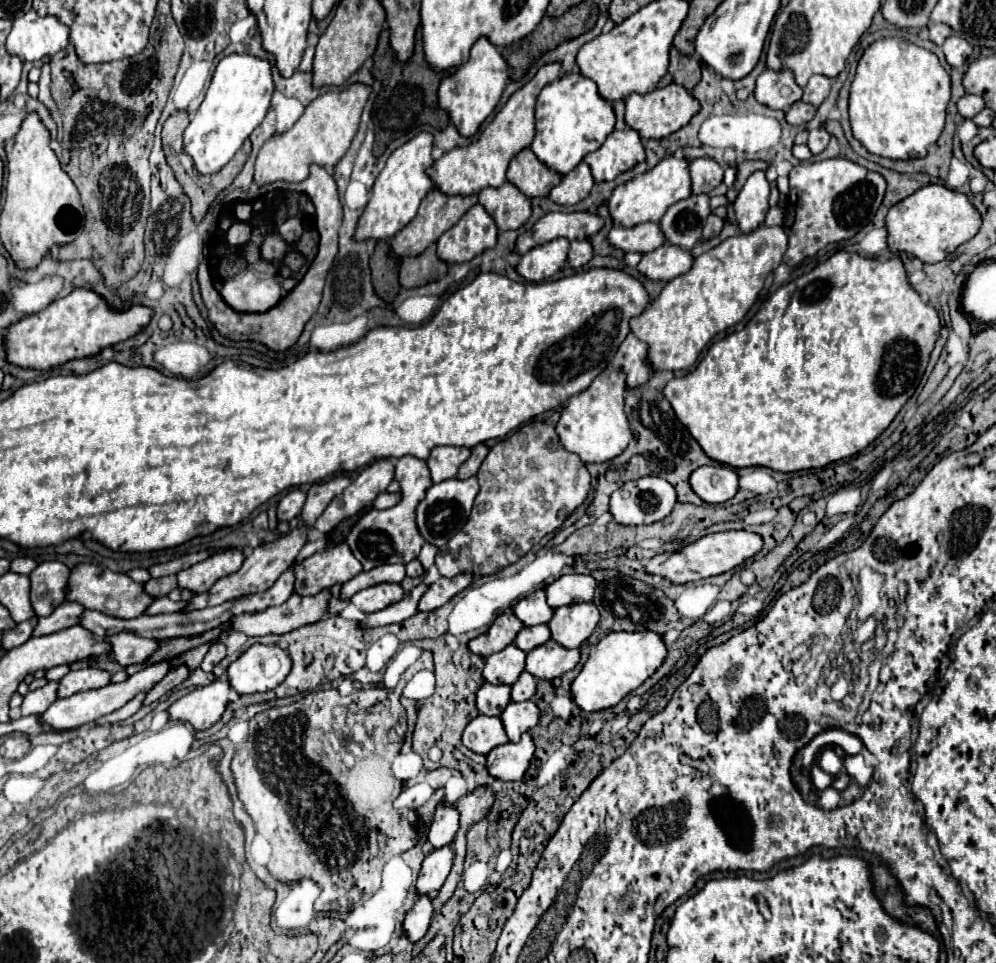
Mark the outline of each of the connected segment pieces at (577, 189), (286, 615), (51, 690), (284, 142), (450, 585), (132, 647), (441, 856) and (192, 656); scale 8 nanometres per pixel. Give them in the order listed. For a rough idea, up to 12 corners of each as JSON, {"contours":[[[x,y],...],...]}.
{"contours":[[[580,162],[550,190],[550,200],[570,206],[594,186],[590,166]],[[330,592],[292,594],[264,612],[232,618],[248,636],[284,634],[326,614]],[[58,682],[28,692],[22,716],[42,714],[56,700]],[[354,82],[306,106],[258,152],[256,184],[336,166],[372,88]],[[472,574],[440,578],[418,602],[436,610],[472,584]],[[128,632],[98,638],[110,644],[120,666],[140,664],[158,648],[156,640]],[[432,850],[416,880],[420,896],[440,890],[450,874],[454,850]],[[210,644],[198,646],[172,660],[172,668],[186,664],[190,674],[202,664]]]}

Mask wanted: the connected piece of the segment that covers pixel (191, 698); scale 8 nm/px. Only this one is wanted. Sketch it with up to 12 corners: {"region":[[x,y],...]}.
{"region":[[218,678],[176,700],[170,720],[206,730],[220,720],[230,684]]}

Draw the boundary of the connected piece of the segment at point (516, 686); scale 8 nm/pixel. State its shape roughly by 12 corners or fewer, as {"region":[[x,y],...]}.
{"region":[[522,672],[512,684],[512,700],[530,700],[536,692],[534,676]]}

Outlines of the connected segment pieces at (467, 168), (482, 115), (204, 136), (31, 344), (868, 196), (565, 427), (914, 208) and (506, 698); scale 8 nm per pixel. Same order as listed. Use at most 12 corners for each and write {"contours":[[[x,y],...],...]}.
{"contours":[[[544,64],[508,98],[476,142],[434,162],[444,194],[502,186],[532,144],[540,90],[562,74]],[[482,36],[442,78],[440,108],[474,136],[498,106],[508,64]],[[218,62],[184,132],[200,174],[218,172],[264,120],[272,66]],[[76,288],[6,330],[16,366],[48,370],[136,336],[154,310]],[[846,158],[790,172],[784,264],[874,218],[886,182]],[[602,370],[556,424],[584,462],[616,458],[632,440],[626,374]],[[930,184],[886,216],[888,248],[934,264],[970,240],[966,194]],[[484,684],[476,694],[480,714],[500,716],[510,686]]]}

